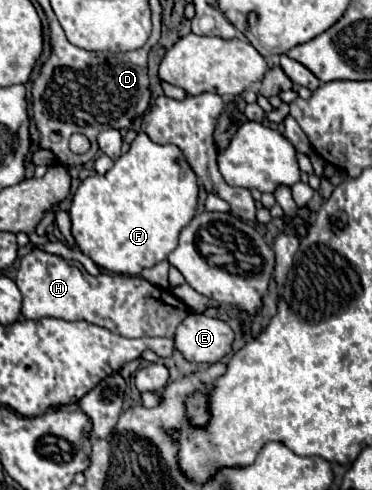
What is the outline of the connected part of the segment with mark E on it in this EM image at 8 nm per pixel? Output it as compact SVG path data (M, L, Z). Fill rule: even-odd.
M188 314L176 330L176 350L198 364L214 364L228 356L232 342L234 330L226 322L204 314Z

